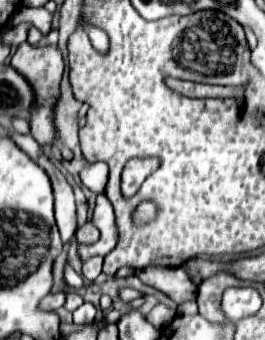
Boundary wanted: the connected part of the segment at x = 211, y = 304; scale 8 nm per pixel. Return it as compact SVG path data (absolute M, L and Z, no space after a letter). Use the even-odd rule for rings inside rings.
M217 274L209 280L205 280L199 288L199 294L197 294L199 314L203 318L207 318L209 322L219 322L221 294L225 288L231 288L231 286L245 286L245 282L233 278L231 274Z

